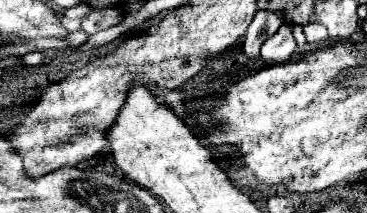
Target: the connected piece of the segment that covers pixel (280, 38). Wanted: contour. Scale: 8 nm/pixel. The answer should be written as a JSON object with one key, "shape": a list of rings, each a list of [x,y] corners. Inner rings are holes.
{"shape":[[[283,23],[279,31],[269,37],[263,47],[261,47],[261,57],[265,61],[275,61],[275,63],[285,63],[291,59],[295,51],[295,39],[293,39],[293,27],[289,23]]]}

